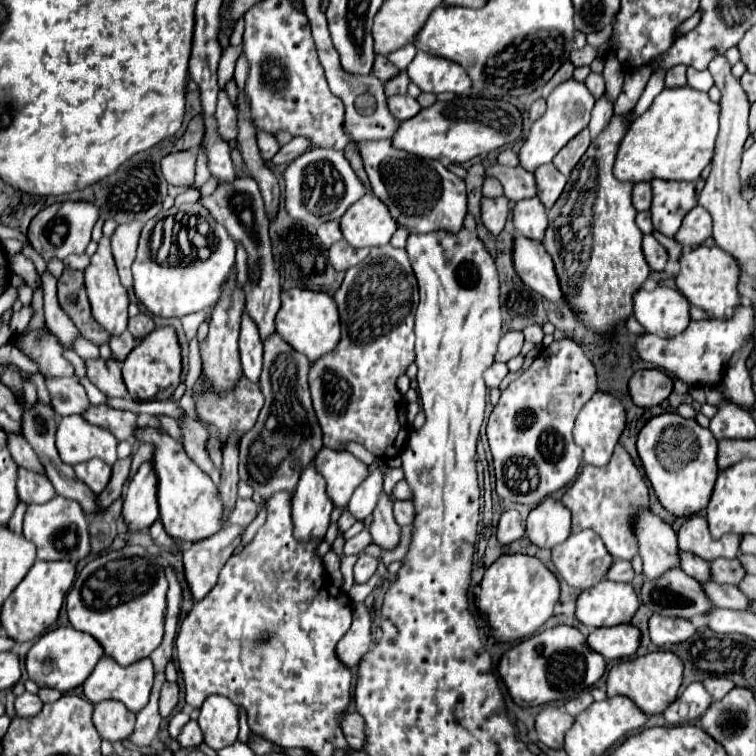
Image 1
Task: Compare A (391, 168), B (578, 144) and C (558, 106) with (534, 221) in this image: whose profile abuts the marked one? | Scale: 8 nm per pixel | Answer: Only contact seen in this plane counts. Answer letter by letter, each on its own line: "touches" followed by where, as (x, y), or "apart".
A: apart
B: apart
C: apart

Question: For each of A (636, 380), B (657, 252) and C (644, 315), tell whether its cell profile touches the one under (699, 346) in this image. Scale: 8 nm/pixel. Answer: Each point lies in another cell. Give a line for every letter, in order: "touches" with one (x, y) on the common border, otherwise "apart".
A: touches (661, 370)
B: apart
C: touches (668, 337)

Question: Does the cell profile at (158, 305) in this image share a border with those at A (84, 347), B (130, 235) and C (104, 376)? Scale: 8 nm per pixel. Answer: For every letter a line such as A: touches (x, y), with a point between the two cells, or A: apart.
A: apart
B: touches (134, 258)
C: apart

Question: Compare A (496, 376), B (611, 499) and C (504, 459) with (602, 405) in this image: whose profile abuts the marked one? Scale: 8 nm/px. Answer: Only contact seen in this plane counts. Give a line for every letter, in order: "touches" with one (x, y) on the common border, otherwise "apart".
A: apart
B: touches (604, 464)
C: touches (574, 424)

